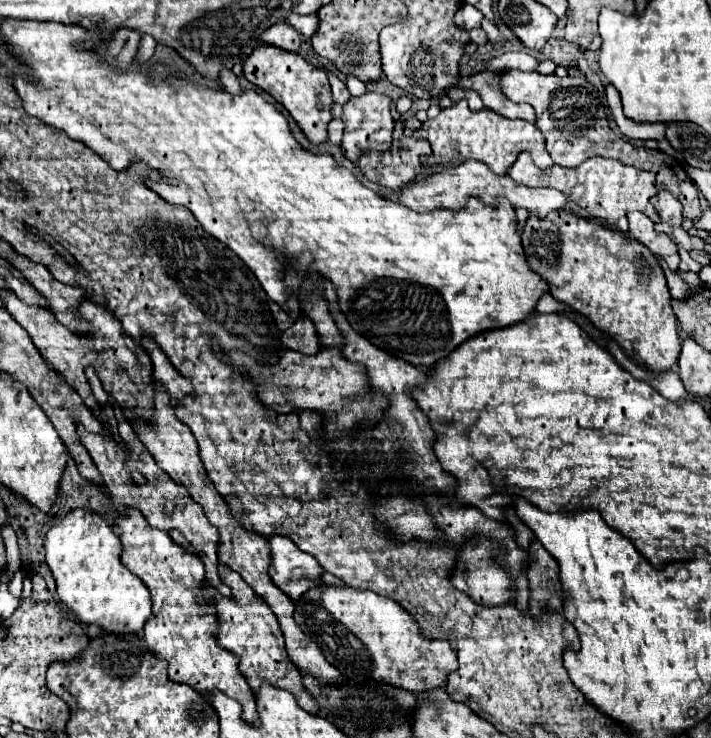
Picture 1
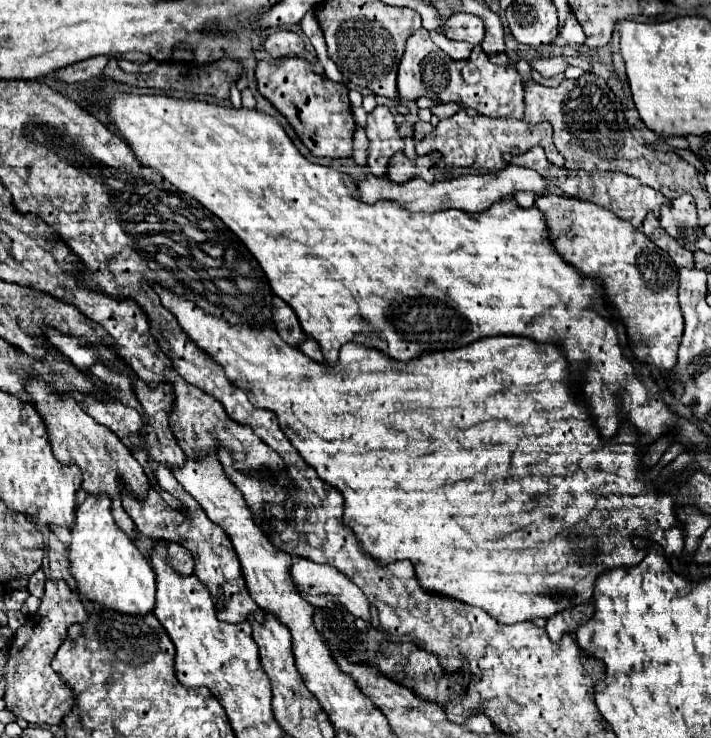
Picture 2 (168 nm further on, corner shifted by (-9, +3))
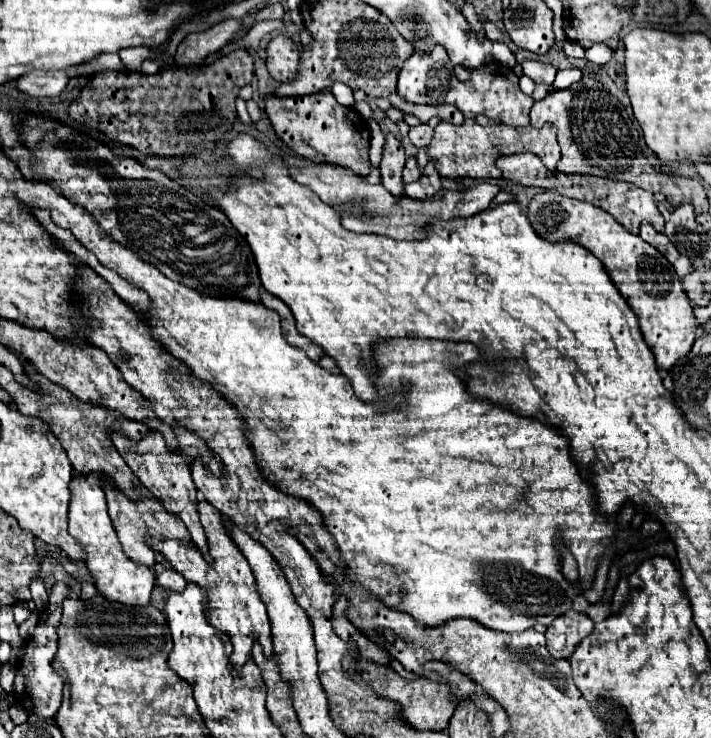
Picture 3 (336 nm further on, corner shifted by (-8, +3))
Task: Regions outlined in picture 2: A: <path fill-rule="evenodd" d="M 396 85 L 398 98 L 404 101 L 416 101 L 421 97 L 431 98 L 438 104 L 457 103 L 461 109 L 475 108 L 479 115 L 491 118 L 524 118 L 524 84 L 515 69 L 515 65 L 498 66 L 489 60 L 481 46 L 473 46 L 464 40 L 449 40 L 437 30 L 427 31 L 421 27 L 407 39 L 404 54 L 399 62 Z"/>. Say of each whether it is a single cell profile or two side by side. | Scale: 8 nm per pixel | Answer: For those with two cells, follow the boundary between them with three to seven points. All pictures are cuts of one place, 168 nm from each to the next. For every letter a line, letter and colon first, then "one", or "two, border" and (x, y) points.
A: two, border (430, 33), (431, 40), (454, 59), (469, 57), (475, 46)

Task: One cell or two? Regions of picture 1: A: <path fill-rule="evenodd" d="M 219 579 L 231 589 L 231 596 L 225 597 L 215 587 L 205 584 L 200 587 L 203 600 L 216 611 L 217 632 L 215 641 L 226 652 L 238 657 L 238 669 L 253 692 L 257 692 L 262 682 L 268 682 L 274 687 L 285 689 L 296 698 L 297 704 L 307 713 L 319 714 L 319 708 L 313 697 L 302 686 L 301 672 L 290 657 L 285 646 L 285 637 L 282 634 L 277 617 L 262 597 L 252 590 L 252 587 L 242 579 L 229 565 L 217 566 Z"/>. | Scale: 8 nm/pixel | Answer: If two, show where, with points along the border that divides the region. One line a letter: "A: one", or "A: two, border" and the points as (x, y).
A: one

